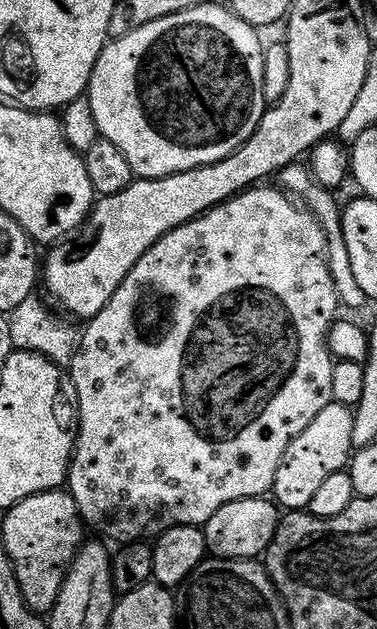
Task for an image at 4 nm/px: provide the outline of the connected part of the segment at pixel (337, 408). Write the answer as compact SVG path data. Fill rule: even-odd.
M335 402L322 406L317 416L286 446L286 454L282 454L282 462L278 462L278 474L274 474L271 495L275 503L284 510L307 509L323 481L330 474L343 469L347 465L354 449L352 431L354 430L354 412L347 404Z

